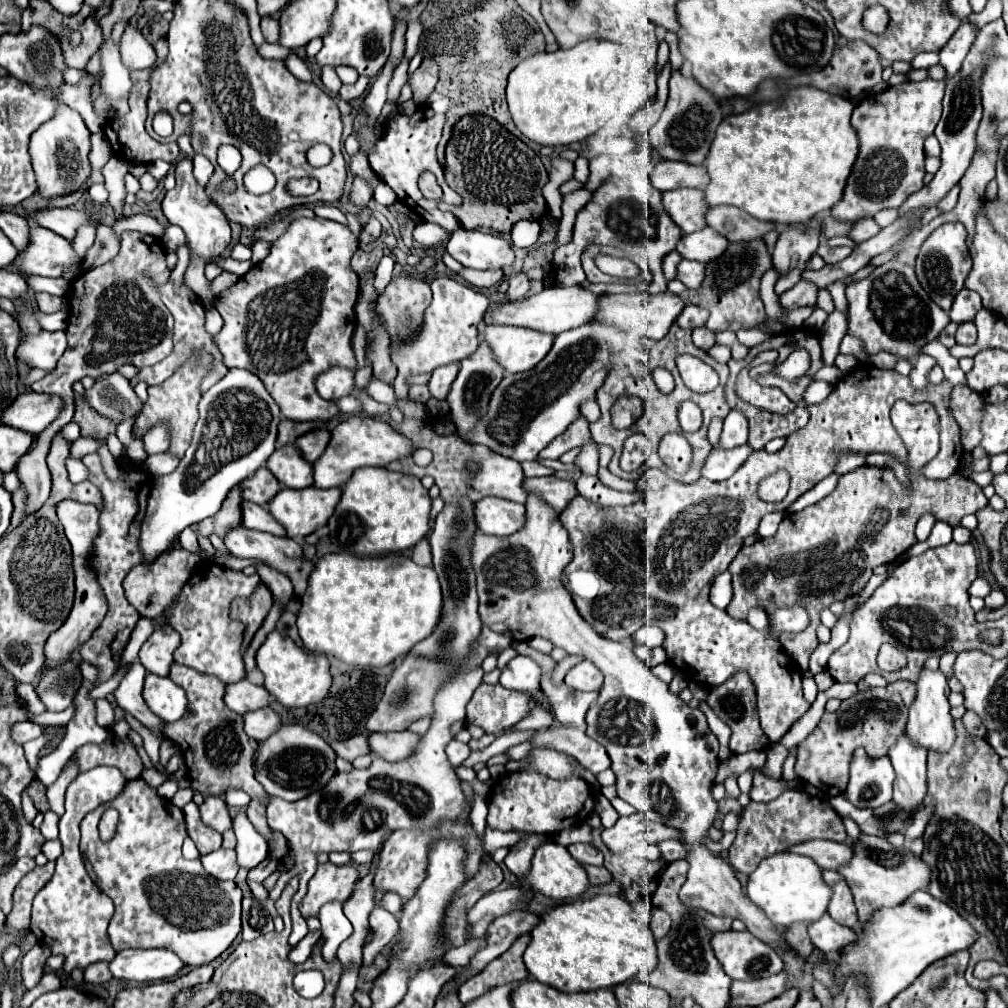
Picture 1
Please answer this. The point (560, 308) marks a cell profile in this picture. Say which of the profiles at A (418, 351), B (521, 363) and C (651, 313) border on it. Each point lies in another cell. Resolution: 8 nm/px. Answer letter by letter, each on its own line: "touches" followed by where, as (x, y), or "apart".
A: touches (486, 312)
B: touches (521, 326)
C: touches (598, 307)

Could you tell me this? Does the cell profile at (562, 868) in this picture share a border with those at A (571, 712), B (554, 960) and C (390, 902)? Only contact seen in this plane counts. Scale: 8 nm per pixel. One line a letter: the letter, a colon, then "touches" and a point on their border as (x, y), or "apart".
A: apart
B: touches (570, 899)
C: apart

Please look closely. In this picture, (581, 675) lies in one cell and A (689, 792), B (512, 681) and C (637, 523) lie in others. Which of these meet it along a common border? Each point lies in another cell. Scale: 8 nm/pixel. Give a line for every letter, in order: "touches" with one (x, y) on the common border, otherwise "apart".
A: touches (599, 669)
B: apart
C: apart

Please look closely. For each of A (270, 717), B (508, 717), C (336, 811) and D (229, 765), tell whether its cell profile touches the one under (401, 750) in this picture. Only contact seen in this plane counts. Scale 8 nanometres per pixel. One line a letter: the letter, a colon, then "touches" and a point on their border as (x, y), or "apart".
A: apart
B: apart
C: touches (403, 760)
D: apart

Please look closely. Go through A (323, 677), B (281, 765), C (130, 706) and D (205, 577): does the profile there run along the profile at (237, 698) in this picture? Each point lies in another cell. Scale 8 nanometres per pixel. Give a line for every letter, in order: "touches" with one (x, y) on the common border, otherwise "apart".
A: touches (267, 691)
B: apart
C: apart
D: touches (237, 681)

